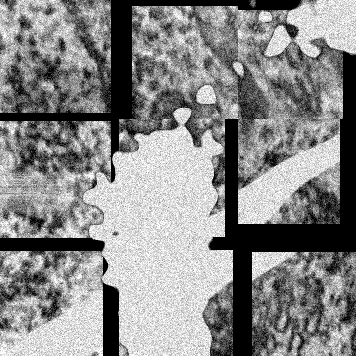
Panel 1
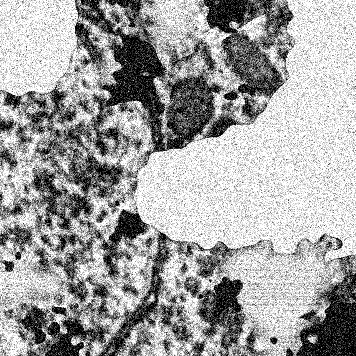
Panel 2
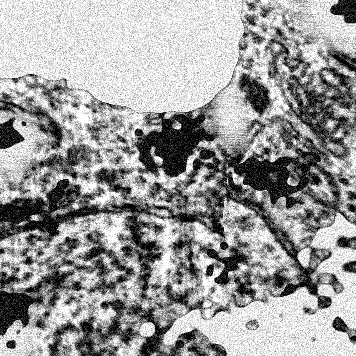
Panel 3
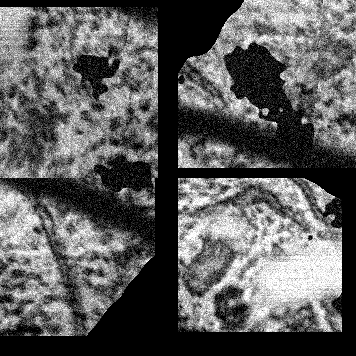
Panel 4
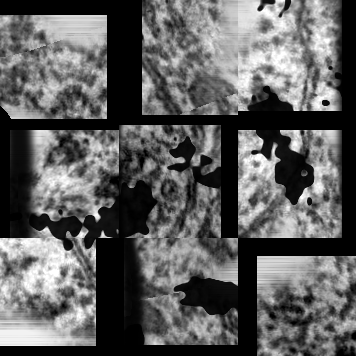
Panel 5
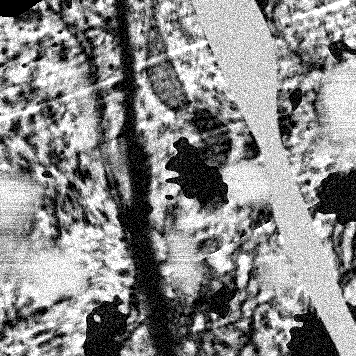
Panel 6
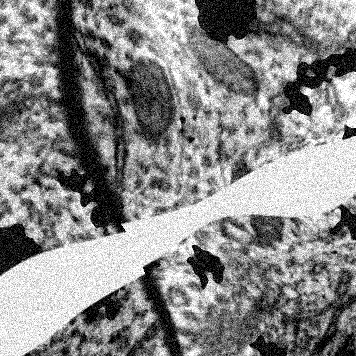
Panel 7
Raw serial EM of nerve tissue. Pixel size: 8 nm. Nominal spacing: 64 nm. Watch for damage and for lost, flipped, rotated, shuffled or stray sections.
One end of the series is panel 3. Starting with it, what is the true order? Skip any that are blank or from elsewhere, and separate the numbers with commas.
3, 4, 5, 7, 2, 6, 1

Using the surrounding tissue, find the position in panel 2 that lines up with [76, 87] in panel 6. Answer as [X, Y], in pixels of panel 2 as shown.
[84, 78]

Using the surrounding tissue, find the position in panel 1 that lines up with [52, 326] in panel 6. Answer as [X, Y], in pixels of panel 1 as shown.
[55, 295]

